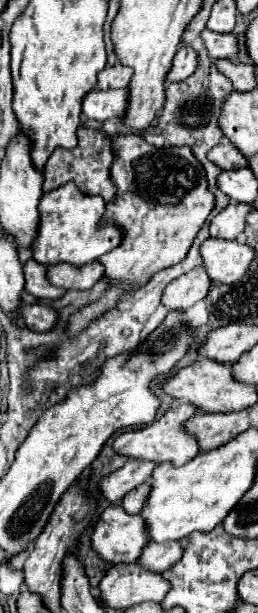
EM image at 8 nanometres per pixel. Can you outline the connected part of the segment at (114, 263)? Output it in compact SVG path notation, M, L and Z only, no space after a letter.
M114 134L112 138L114 144L114 162L112 162L112 180L118 188L116 196L112 202L106 204L106 216L110 220L114 220L116 224L122 226L124 230L124 242L114 248L112 252L100 256L100 262L106 266L106 274L104 280L108 282L108 292L84 306L82 310L78 310L76 314L72 314L70 318L70 326L68 326L68 334L76 336L82 328L86 328L96 316L100 316L102 312L110 310L116 300L120 298L122 292L140 286L146 282L148 276L152 276L154 272L174 266L178 262L182 262L196 238L196 234L200 232L200 228L204 226L206 218L210 216L210 212L214 210L216 198L214 194L208 190L208 180L204 174L204 168L200 166L200 162L196 162L196 156L192 154L192 150L188 150L188 146L168 146L168 148L156 148L152 144L148 144L142 136L138 134Z

